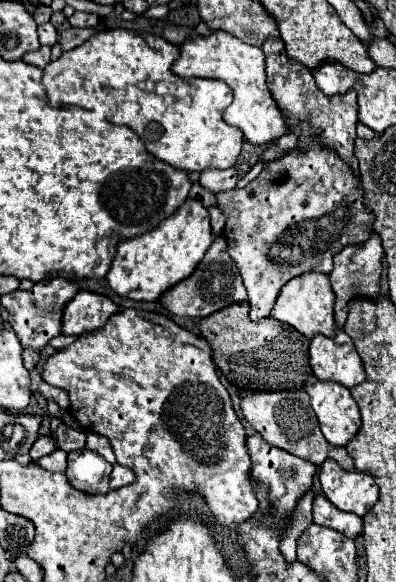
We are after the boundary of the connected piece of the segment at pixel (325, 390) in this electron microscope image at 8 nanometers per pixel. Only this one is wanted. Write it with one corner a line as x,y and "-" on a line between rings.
315,382
305,388
317,414
319,428
331,446
347,446
359,432
359,406
351,392
335,382

